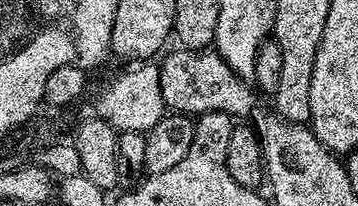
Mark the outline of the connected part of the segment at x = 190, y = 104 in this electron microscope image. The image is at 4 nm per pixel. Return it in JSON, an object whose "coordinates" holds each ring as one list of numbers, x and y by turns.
{"coordinates":[[177,47,174,50,174,53,166,52,165,62,160,62,159,65,161,70,159,87,163,91,166,110,184,115,200,115,219,111,234,119,249,119,253,108,257,105,258,97,250,82,239,79,231,71,231,67,227,67,227,63,223,63,221,56,212,48,183,49]]}

